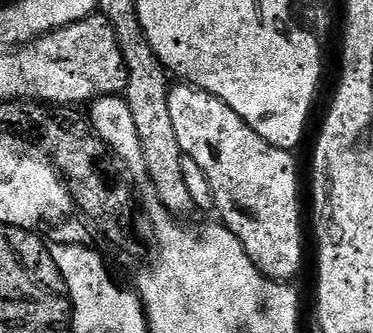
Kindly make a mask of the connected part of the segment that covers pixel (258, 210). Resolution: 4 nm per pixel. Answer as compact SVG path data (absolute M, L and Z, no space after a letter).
M183 82L169 87L168 101L170 102L170 119L174 122L174 131L178 134L178 146L182 146L184 155L194 158L194 162L198 162L198 166L202 166L202 174L206 174L206 182L210 182L210 190L212 191L212 203L215 211L220 211L219 219L224 227L229 228L233 234L242 242L244 253L254 262L254 266L262 275L267 276L273 282L292 282L292 279L300 272L300 267L304 264L304 228L306 232L306 224L300 221L300 172L296 169L296 160L291 151L286 148L279 148L270 142L266 142L266 138L262 138L257 132L247 124L242 118L238 118L238 114L234 114L234 110L230 110L230 106L226 106L226 102L222 102L214 94L210 94L201 88L193 88L191 84Z

